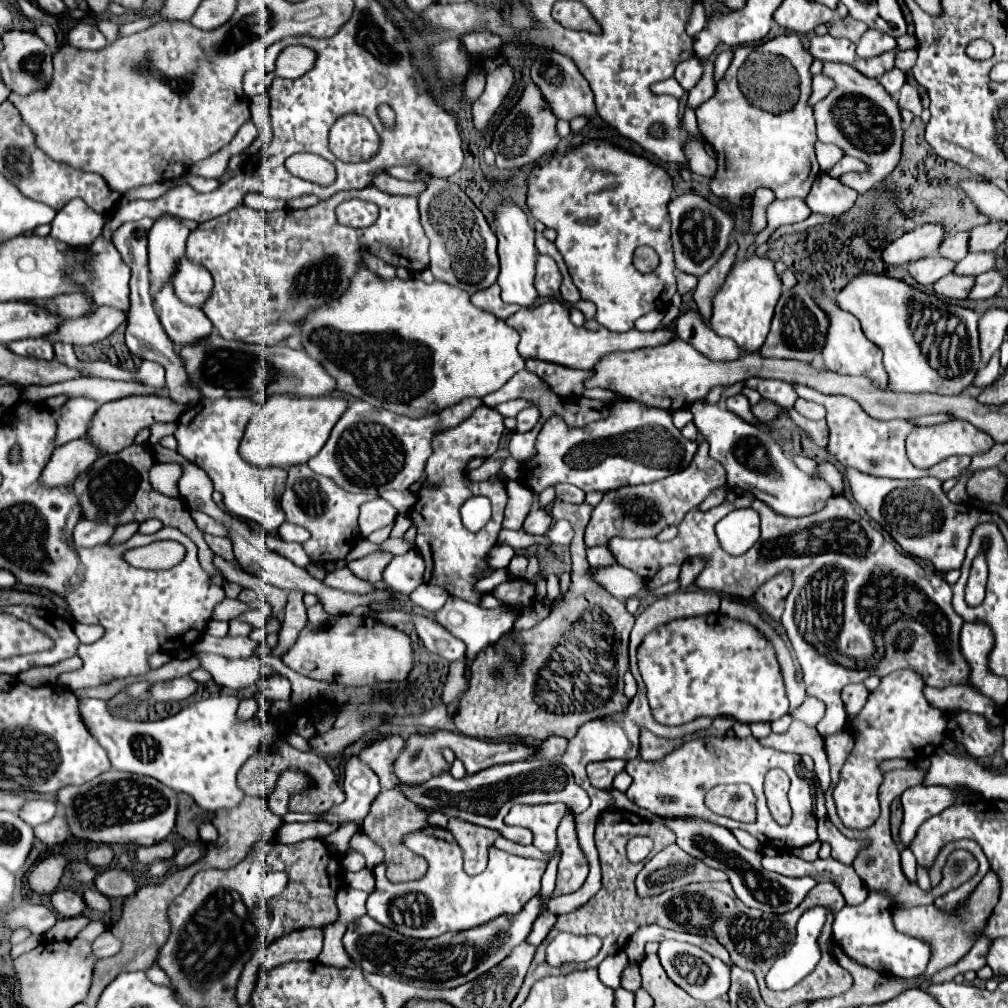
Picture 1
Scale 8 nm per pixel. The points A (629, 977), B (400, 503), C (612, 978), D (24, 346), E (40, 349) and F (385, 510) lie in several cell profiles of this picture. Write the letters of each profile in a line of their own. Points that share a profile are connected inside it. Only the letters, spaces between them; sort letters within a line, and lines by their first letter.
A
B
C
D E
F

